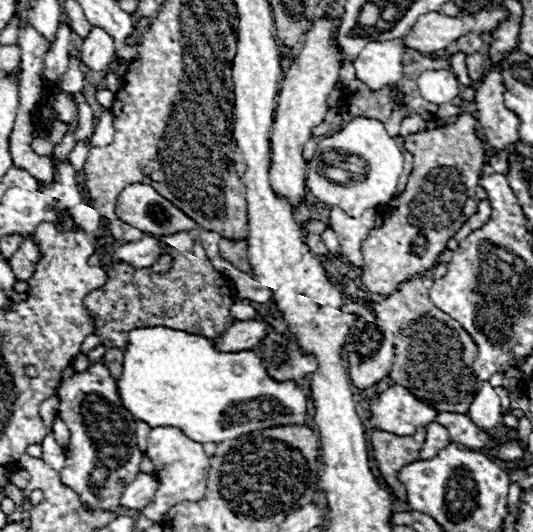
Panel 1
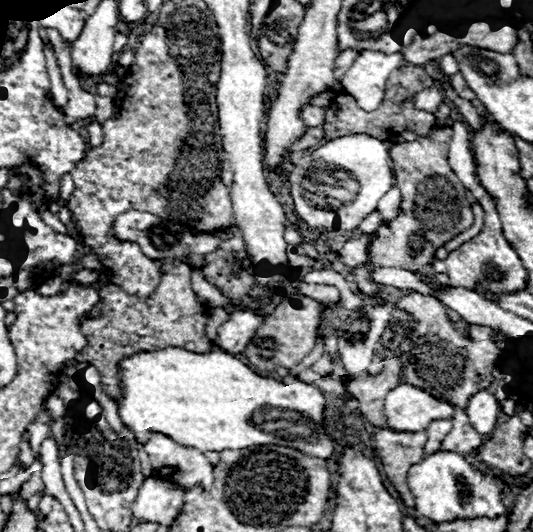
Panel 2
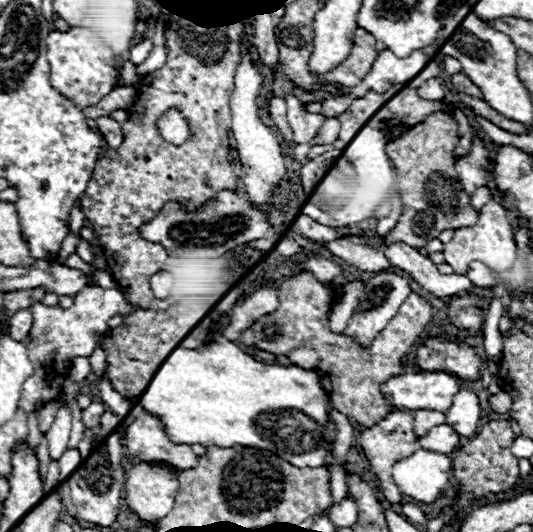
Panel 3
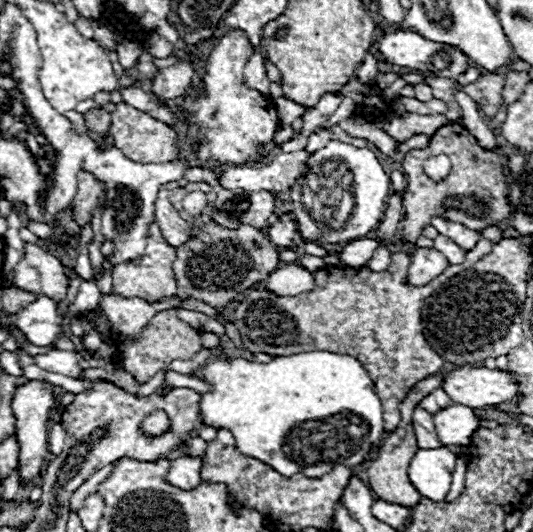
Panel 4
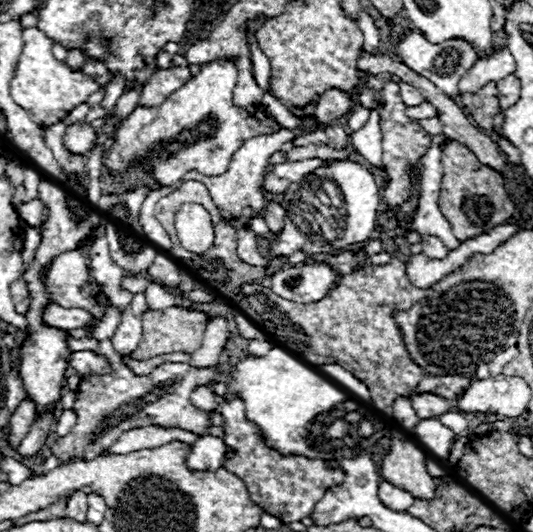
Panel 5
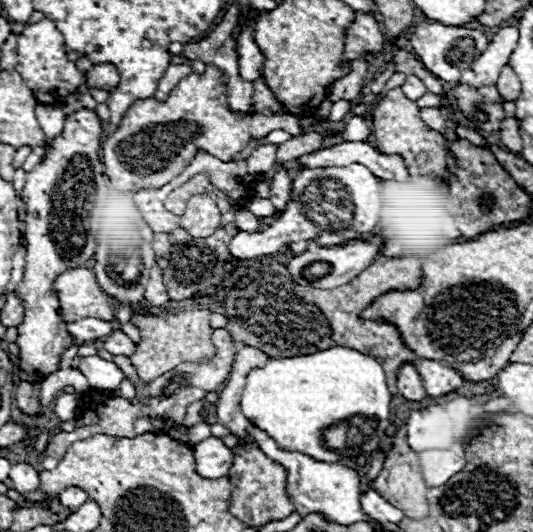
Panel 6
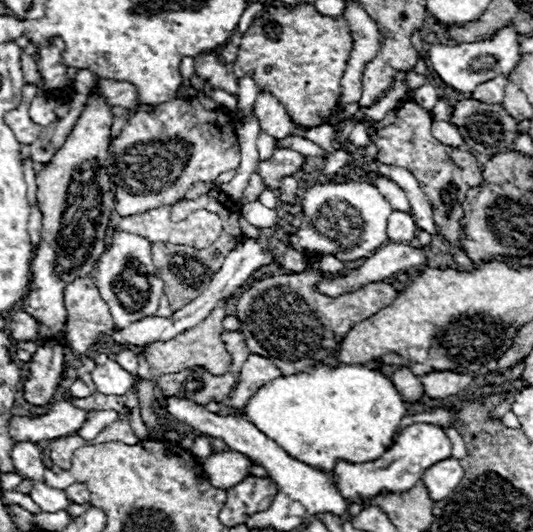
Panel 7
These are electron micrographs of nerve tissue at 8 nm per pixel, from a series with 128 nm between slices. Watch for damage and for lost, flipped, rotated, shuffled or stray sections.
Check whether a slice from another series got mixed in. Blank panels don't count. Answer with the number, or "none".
none

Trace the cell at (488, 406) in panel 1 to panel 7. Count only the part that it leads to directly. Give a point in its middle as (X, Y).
(418, 447)

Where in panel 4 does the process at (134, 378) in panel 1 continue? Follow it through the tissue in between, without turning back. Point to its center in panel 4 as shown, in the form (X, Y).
(261, 403)

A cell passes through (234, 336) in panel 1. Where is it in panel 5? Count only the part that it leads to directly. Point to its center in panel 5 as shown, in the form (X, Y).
(314, 280)

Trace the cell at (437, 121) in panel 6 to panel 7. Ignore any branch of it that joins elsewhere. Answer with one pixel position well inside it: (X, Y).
(444, 131)

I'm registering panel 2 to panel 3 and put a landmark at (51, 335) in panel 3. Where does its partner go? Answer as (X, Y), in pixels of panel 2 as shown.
(37, 332)

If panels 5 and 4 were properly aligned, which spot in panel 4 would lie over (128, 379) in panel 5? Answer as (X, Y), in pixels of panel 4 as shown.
(122, 387)

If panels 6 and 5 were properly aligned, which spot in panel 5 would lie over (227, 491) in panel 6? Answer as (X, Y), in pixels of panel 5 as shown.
(234, 482)

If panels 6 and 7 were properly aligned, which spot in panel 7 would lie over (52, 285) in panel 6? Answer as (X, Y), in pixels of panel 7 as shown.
(58, 294)

